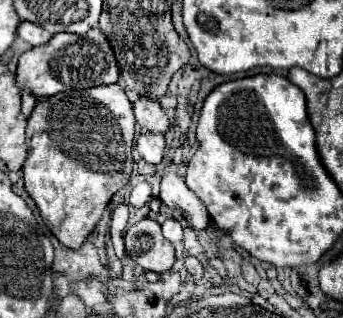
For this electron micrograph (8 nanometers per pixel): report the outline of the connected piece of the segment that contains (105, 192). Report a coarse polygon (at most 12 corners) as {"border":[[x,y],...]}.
{"border":[[118,84],[28,118],[26,192],[80,248],[130,180],[134,112]]}

